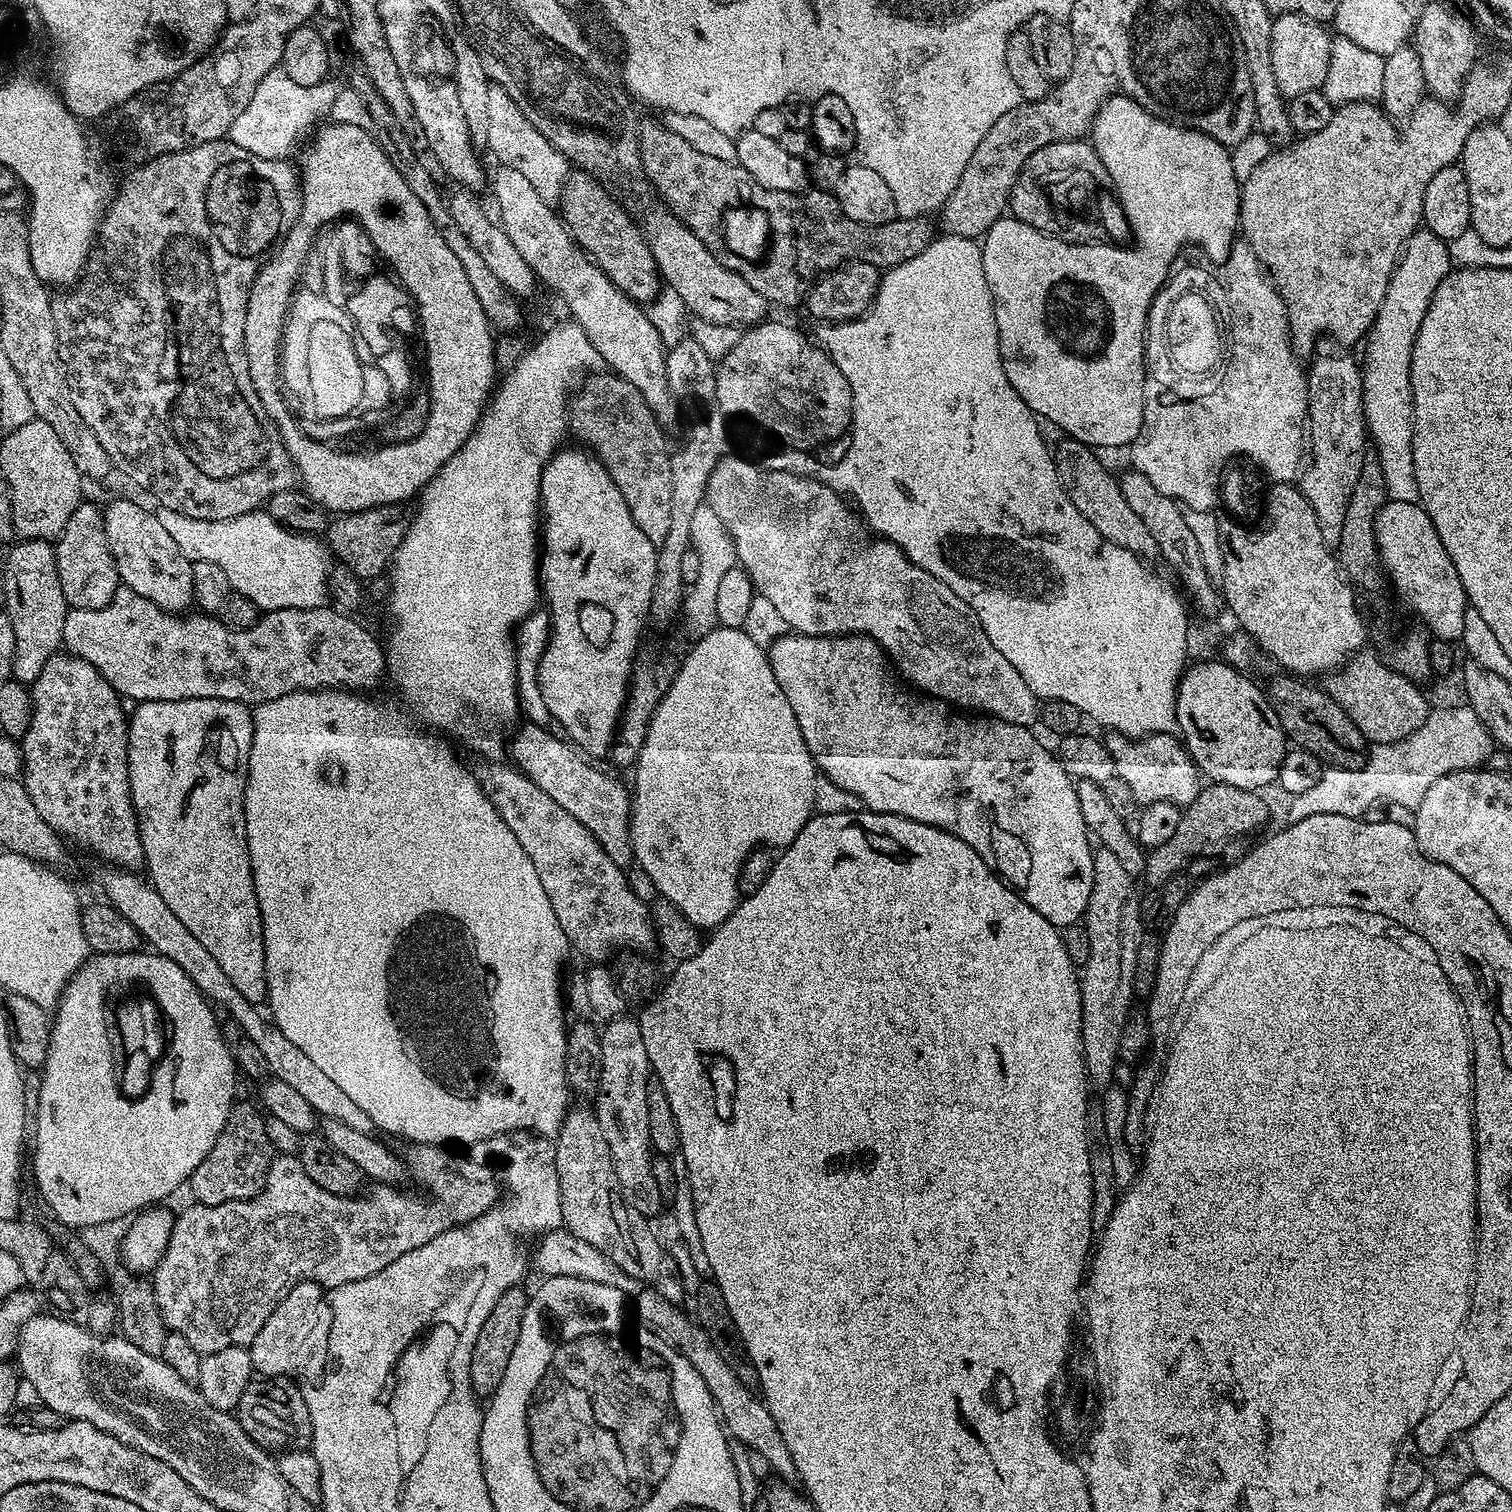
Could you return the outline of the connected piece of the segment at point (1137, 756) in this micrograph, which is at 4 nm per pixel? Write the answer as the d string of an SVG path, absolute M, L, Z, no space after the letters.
M1159 732L1153 736L1133 738L1108 734L1103 743L1113 758L1113 766L1124 773L1127 795L1132 795L1140 806L1154 802L1168 802L1187 806L1194 802L1202 789L1202 773L1188 755L1187 748L1175 735Z

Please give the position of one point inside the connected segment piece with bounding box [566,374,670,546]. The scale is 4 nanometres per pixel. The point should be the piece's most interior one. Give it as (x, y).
(608, 415)

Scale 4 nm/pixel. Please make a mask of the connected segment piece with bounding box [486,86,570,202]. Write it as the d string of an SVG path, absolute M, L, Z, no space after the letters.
M499 86L489 87L486 94L486 138L487 151L493 152L500 164L519 170L530 181L530 186L538 190L543 200L559 201L564 192L564 183L570 174L568 160L549 140L542 138L538 130L534 130L526 114L518 110L514 98L510 98L510 94L506 94L506 90Z

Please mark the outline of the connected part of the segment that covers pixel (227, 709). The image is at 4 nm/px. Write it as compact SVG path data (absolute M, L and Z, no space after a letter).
M186 698L185 700L145 700L137 703L136 708L127 717L126 723L128 725L128 764L140 764L140 756L142 756L142 762L146 762L146 776L148 778L142 778L142 780L134 780L136 784L128 784L128 786L142 786L142 792L148 792L148 848L144 851L144 862L152 862L152 858L172 858L172 864L174 864L174 858L176 858L176 864L184 870L184 910L176 910L174 918L178 918L178 922L182 922L182 926L186 926L186 930L190 930L190 934L194 934L194 938L198 938L198 942L202 942L202 946L206 946L207 953L210 954L210 958L214 958L214 962L218 962L218 966L222 966L222 971L226 974L226 978L230 978L230 983L234 985L234 990L238 990L238 994L242 994L250 1001L260 1002L265 999L266 993L264 991L264 939L260 934L260 911L258 910L258 904L256 902L256 891L252 885L252 863L248 860L248 843L244 837L244 783L248 777L248 759L250 758L250 746L252 745L252 713L249 705L239 704L233 700L223 700L222 698Z

